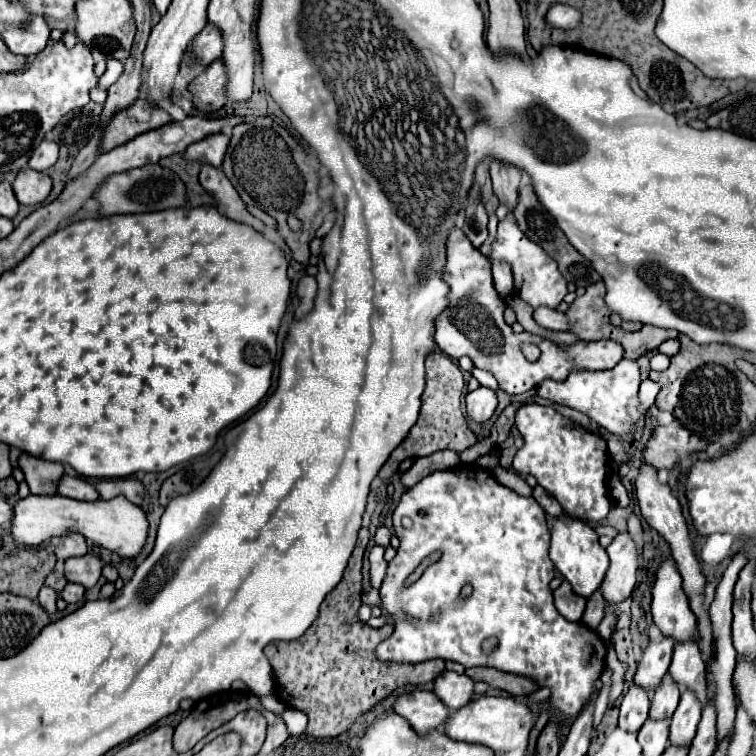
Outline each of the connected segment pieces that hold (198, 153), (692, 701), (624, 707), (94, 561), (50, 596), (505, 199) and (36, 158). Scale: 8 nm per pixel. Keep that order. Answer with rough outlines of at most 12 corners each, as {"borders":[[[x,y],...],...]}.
{"borders":[[[208,135],[184,151],[184,159],[220,167],[228,141]],[[684,691],[670,721],[670,743],[690,747],[702,707]],[[630,685],[620,705],[618,727],[638,733],[648,719],[646,691]],[[98,555],[70,557],[64,561],[66,579],[86,589],[102,575]],[[44,585],[40,589],[38,601],[48,611],[56,613],[58,593]],[[492,161],[494,195],[512,211],[520,169]],[[44,139],[32,153],[28,167],[50,169],[58,159],[58,145]]]}

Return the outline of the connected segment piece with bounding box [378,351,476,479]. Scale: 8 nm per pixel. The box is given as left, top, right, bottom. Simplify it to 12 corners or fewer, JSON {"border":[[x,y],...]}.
{"border":[[426,359],[418,423],[380,469],[390,479],[412,455],[462,453],[476,443],[460,411],[460,367]]}

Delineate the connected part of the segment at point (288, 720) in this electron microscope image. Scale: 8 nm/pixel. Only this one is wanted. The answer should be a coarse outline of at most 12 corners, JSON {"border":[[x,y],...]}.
{"border":[[284,709],[282,719],[290,735],[302,735],[306,713]]}

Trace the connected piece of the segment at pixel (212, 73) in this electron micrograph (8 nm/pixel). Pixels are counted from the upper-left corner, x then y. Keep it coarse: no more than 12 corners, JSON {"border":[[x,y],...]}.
{"border":[[214,61],[190,85],[194,105],[212,113],[226,103],[226,67]]}

